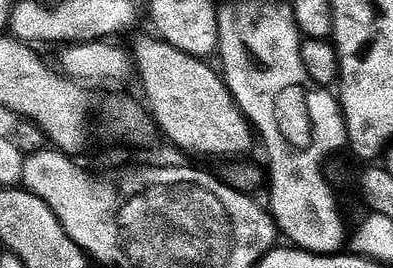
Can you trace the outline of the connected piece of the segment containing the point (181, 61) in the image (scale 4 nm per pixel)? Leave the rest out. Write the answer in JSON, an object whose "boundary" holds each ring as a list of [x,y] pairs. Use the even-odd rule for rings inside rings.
{"boundary":[[[151,34],[139,37],[133,46],[131,45],[131,53],[137,78],[139,76],[141,80],[145,96],[143,98],[144,105],[158,131],[162,135],[164,133],[171,143],[189,154],[217,158],[241,156],[252,148],[253,142],[255,143],[254,129],[248,123],[247,117],[237,107],[222,75],[207,65],[210,63],[200,57],[187,55]]]}

